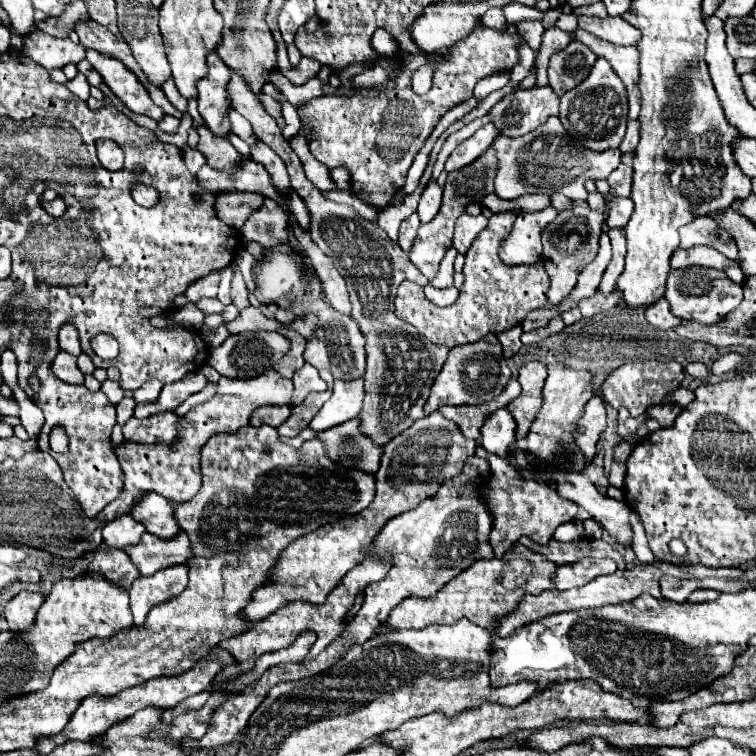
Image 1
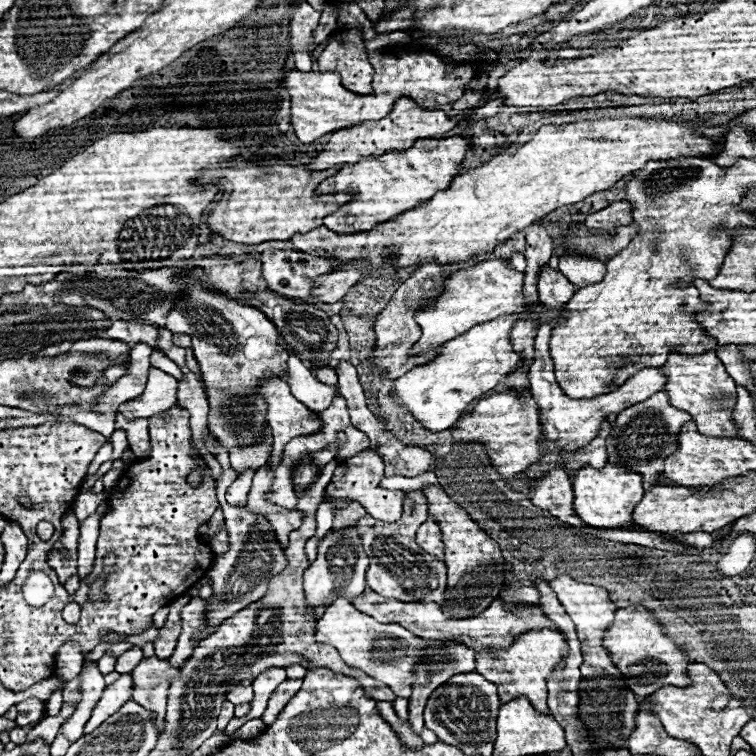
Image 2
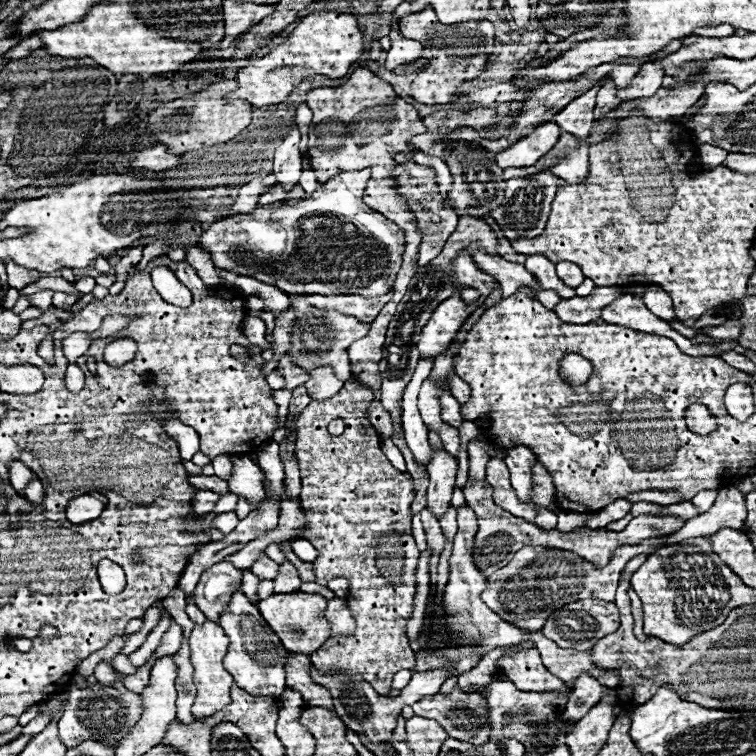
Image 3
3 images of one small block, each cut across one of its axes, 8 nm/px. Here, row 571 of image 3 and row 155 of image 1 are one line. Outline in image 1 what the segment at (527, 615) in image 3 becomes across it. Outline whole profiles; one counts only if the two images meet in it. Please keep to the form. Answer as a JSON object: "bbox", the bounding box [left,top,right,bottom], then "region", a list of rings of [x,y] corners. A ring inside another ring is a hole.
{"bbox":[494,116,622,202],"region":[[[556,116],[548,118],[546,124],[536,128],[532,134],[520,138],[502,138],[494,140],[498,150],[498,174],[496,174],[496,196],[500,198],[520,198],[524,194],[564,194],[568,198],[586,202],[588,192],[584,182],[588,178],[600,180],[608,178],[614,168],[618,168],[622,152],[608,150],[608,152],[588,152],[584,146],[576,146],[576,142],[566,134],[564,126]]]}

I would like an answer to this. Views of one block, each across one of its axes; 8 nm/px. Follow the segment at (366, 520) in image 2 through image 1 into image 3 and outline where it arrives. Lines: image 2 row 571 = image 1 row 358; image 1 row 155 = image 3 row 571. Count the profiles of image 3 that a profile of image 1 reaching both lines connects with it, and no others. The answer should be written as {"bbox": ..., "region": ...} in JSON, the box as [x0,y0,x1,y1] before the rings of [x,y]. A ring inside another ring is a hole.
{"bbox":[274,560,300,592],"region":[[[286,560],[278,566],[278,574],[274,578],[274,592],[296,592],[300,590],[300,578],[296,568]]]}

